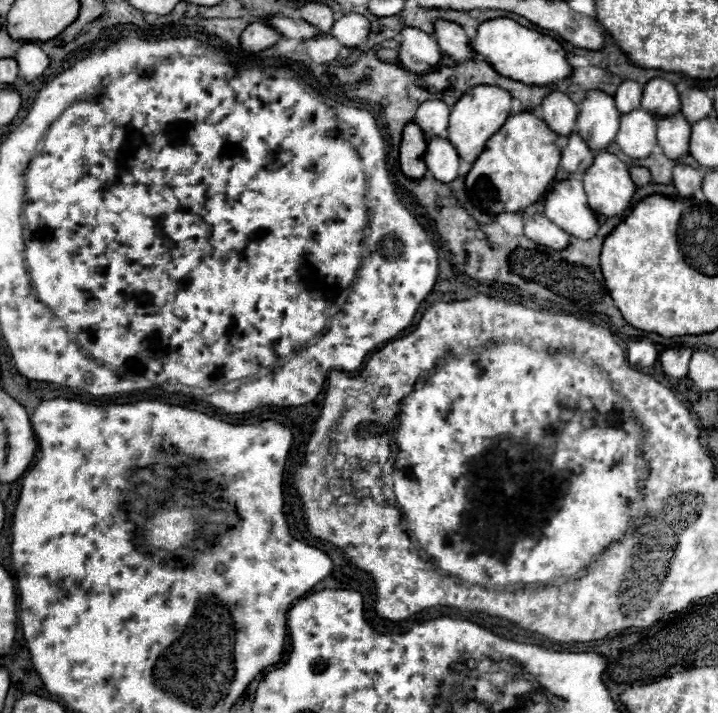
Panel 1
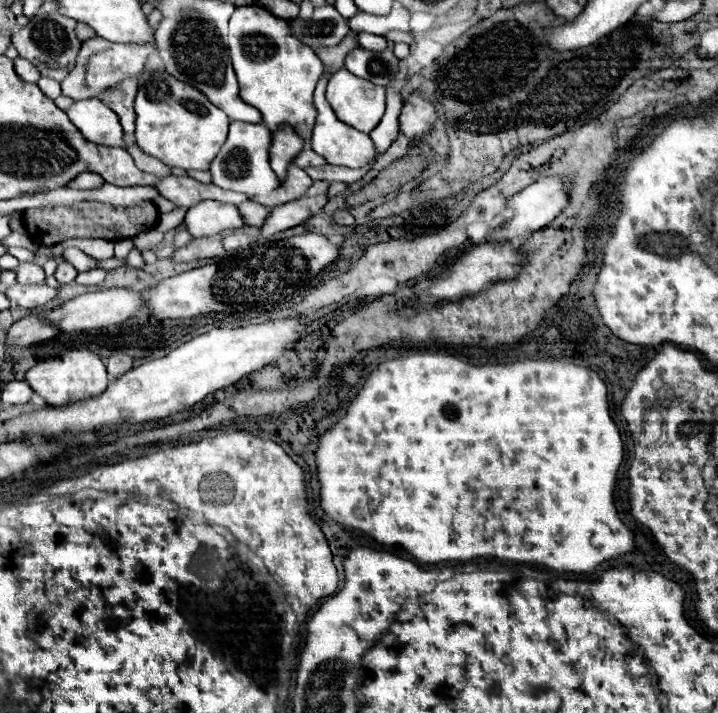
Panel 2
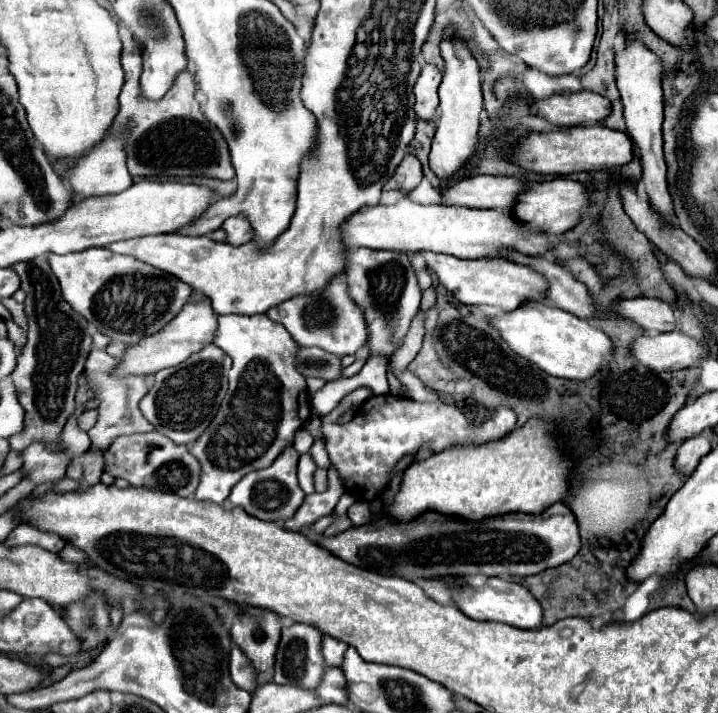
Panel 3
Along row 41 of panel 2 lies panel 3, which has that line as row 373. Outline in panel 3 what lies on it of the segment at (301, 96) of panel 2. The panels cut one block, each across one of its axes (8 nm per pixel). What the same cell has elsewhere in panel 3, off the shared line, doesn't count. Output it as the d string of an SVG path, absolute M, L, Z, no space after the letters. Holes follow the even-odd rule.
M266 314L218 316L218 330L216 330L216 338L212 344L222 348L234 362L228 372L230 390L228 390L218 414L214 416L212 424L204 430L204 434L196 440L196 444L192 444L190 452L202 464L200 484L196 488L194 498L210 500L214 504L224 504L232 486L236 482L240 482L242 476L246 476L252 470L260 470L260 468L272 464L274 458L282 452L282 448L292 444L296 430L310 416L310 394L306 390L304 376L298 374L296 366L294 366L298 344L292 340L292 336L286 332L284 326L272 322Z

